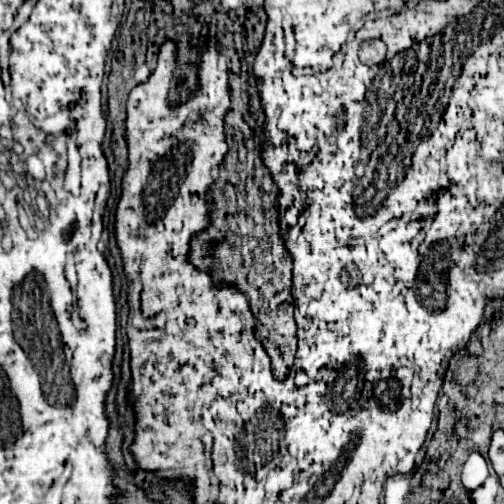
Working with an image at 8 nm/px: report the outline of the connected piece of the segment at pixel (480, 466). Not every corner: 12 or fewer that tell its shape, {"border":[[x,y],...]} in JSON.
{"border":[[470,453],[462,469],[468,491],[478,489],[488,477],[480,453]]}

